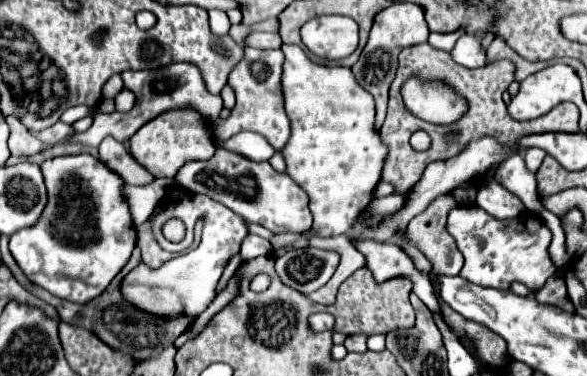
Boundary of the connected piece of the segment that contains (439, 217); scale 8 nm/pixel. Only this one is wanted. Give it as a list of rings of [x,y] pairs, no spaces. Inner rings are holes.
[[[452,194],[438,196],[422,214],[418,214],[410,221],[405,231],[406,239],[416,248],[420,248],[420,252],[424,252],[424,256],[430,260],[432,270],[442,272],[446,276],[458,276],[464,265],[462,253],[458,250],[453,237],[446,232],[446,216],[456,204],[458,202],[452,198]]]

